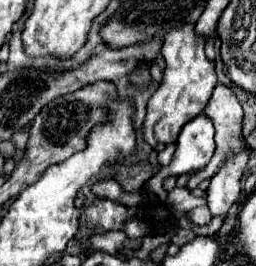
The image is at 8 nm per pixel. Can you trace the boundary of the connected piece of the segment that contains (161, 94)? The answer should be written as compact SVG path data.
M186 24L180 28L174 28L164 36L162 56L166 60L164 76L156 92L150 96L146 104L146 118L142 124L142 138L152 148L174 144L178 140L178 134L182 126L190 120L194 120L208 104L212 90L216 86L216 72L214 64L204 54L204 40L202 36L196 36L194 24Z

